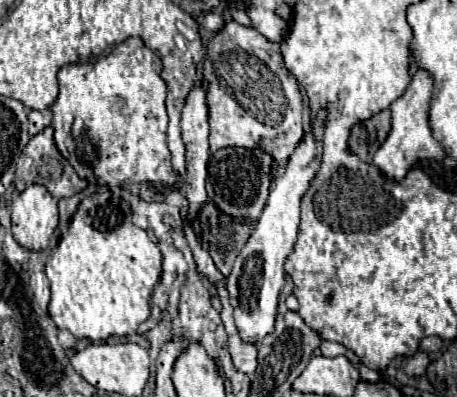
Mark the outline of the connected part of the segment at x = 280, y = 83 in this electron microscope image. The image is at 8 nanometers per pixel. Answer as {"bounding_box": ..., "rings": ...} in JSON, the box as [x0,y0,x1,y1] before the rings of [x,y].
{"bounding_box":[203,20,303,172],"rings":[[[231,20],[207,46],[203,86],[207,90],[209,106],[211,154],[229,146],[245,150],[261,148],[271,154],[273,172],[291,158],[303,138],[303,102],[297,80],[283,66],[277,42],[267,40],[255,28],[245,28]]]}

